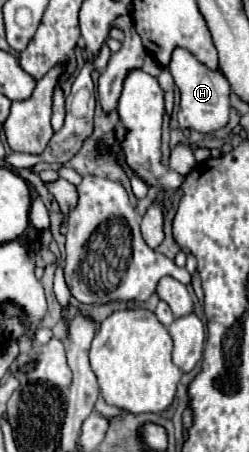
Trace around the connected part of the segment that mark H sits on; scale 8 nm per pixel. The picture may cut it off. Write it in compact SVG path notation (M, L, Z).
M175 49L171 65L167 67L175 79L175 85L181 91L179 103L179 127L195 129L199 133L215 133L229 123L229 83L221 71L211 71L205 65L199 65L191 53L185 49Z

